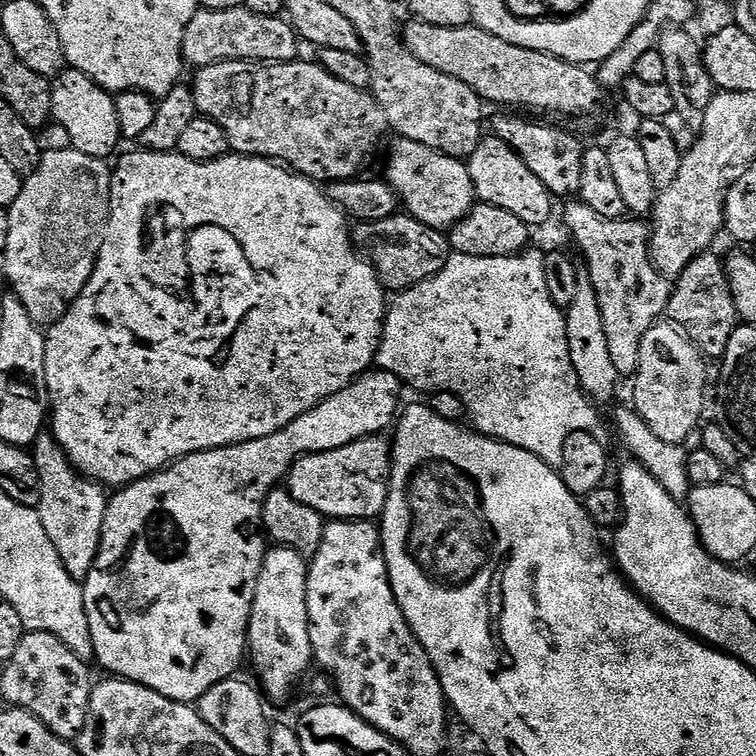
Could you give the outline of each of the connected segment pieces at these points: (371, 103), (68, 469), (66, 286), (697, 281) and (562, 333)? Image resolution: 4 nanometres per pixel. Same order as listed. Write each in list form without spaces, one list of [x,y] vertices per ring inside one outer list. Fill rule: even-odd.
[[[297,58],[285,64],[261,64],[250,60],[217,60],[199,69],[190,87],[196,111],[226,130],[230,149],[242,156],[259,156],[299,172],[317,182],[354,180],[361,175],[364,163],[376,152],[380,139],[389,135],[388,119],[372,97],[371,91],[355,88],[334,78],[319,62],[307,64]]]
[[[41,434],[30,449],[34,462],[38,466],[40,483],[40,505],[36,507],[38,518],[42,518],[42,527],[50,537],[66,574],[83,582],[90,574],[94,562],[100,553],[102,526],[110,499],[105,485],[89,476],[84,476],[73,466],[64,453],[64,447],[51,434]]]
[[[65,146],[61,152],[45,151],[40,164],[24,180],[18,198],[8,209],[10,218],[10,239],[6,241],[4,276],[13,293],[26,306],[30,318],[41,326],[51,326],[64,317],[73,302],[82,294],[102,242],[108,233],[110,222],[110,194],[112,193],[112,168],[104,160],[87,156]]]
[[[716,250],[698,254],[698,258],[694,258],[690,266],[686,266],[686,270],[682,270],[682,274],[675,277],[666,316],[690,338],[701,356],[709,361],[719,361],[724,357],[726,346],[730,346],[730,338],[738,327],[738,317],[734,294],[730,290],[730,282],[724,269],[724,260]]]
[[[525,250],[514,256],[495,256],[494,258],[474,258],[466,254],[449,255],[446,266],[438,270],[436,276],[418,282],[412,288],[399,293],[396,300],[387,305],[384,318],[384,333],[376,351],[375,367],[382,372],[389,372],[399,378],[401,385],[413,388],[416,392],[431,394],[449,392],[462,398],[467,415],[472,416],[471,427],[482,436],[491,440],[501,440],[503,444],[518,446],[546,462],[557,470],[562,466],[563,447],[566,438],[575,431],[595,433],[600,424],[600,416],[596,413],[597,405],[585,394],[578,382],[578,374],[574,370],[574,362],[570,362],[570,346],[566,342],[566,322],[562,308],[551,300],[550,291],[546,288],[546,270],[544,269],[543,251]]]

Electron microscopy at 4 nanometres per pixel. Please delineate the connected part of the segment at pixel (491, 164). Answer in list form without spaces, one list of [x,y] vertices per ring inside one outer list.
[[[494,134],[481,139],[478,150],[474,150],[466,163],[479,203],[498,206],[517,218],[522,218],[522,222],[526,222],[532,230],[542,227],[551,218],[554,203],[552,192],[546,190],[541,180],[530,171],[530,166],[526,166],[526,162],[522,162],[522,158],[518,158],[518,154],[514,154],[514,150],[510,150],[510,146],[506,146],[506,142]]]

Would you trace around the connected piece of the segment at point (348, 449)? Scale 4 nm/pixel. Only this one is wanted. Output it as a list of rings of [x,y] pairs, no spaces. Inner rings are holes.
[[[383,435],[363,436],[361,440],[338,446],[338,450],[312,452],[292,464],[286,477],[290,495],[302,506],[318,510],[325,521],[375,521],[384,515],[388,497],[388,479],[392,469],[392,445]]]

